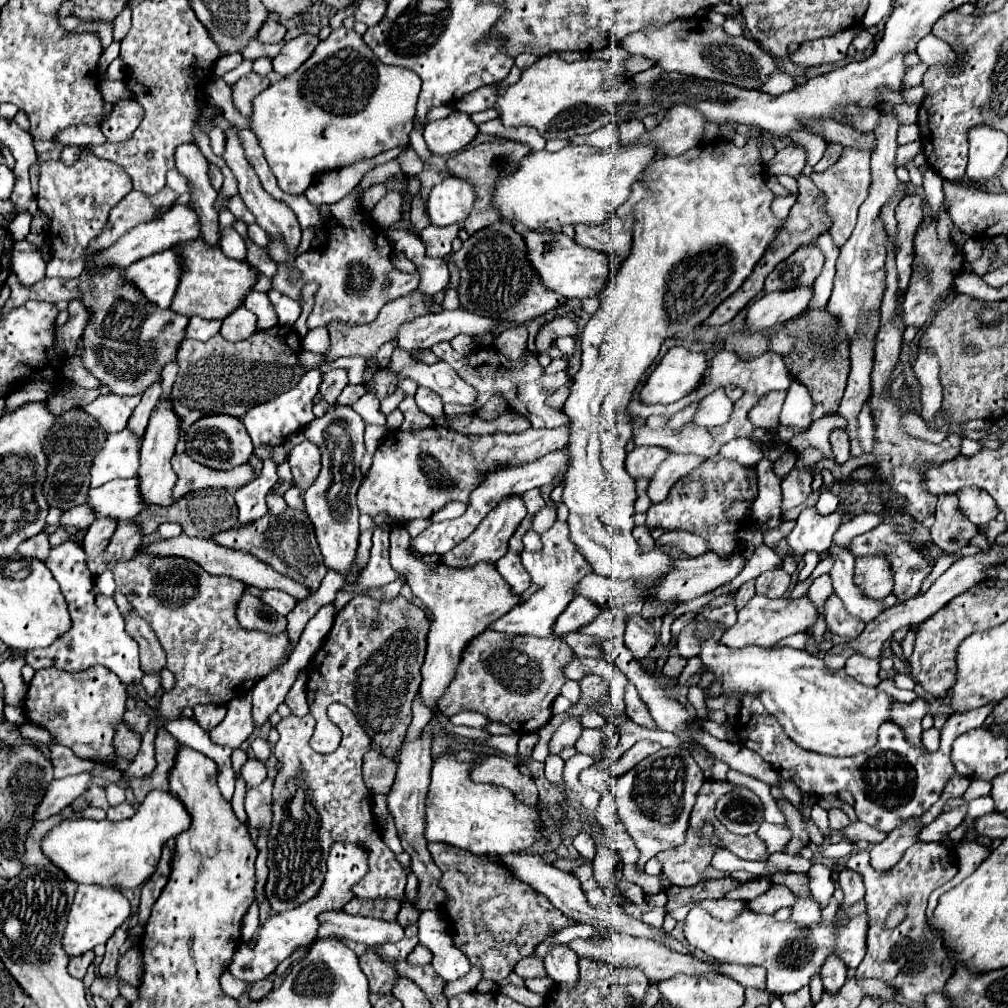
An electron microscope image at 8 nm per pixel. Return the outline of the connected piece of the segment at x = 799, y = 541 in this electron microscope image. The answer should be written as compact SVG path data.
M840 506L830 516L820 516L816 514L814 508L804 508L796 520L794 530L786 538L790 552L798 558L802 558L806 552L824 554L832 544L834 532L842 524L842 516L844 516L844 506Z

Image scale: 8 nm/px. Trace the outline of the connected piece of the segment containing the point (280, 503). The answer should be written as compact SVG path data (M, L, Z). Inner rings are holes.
M268 492L268 496L266 496L266 504L268 504L268 510L270 510L272 514L280 514L282 510L286 510L284 498L278 496L278 494L272 494L272 492Z

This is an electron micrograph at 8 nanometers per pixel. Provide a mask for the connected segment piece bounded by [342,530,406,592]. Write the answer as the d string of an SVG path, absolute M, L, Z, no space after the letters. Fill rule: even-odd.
M374 530L374 538L372 538L372 550L370 550L370 562L368 566L360 572L358 584L352 586L344 586L342 590L368 590L374 586L384 586L388 582L394 580L402 580L402 584L406 584L406 576L400 572L394 572L390 562L388 562L388 546L390 532L386 530Z

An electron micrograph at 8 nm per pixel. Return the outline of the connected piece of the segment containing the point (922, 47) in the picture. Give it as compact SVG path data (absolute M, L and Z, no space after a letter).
M928 34L926 38L922 38L918 42L918 48L916 48L920 60L928 66L934 66L934 64L954 64L958 60L954 48L950 48L950 44L946 44L944 40L938 40L934 34Z

